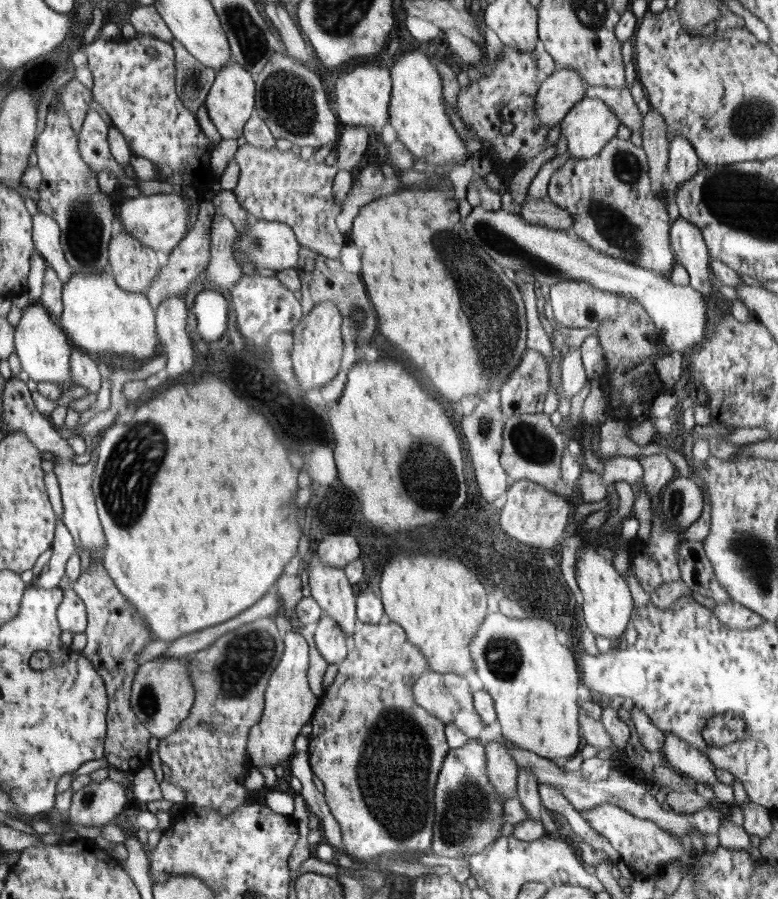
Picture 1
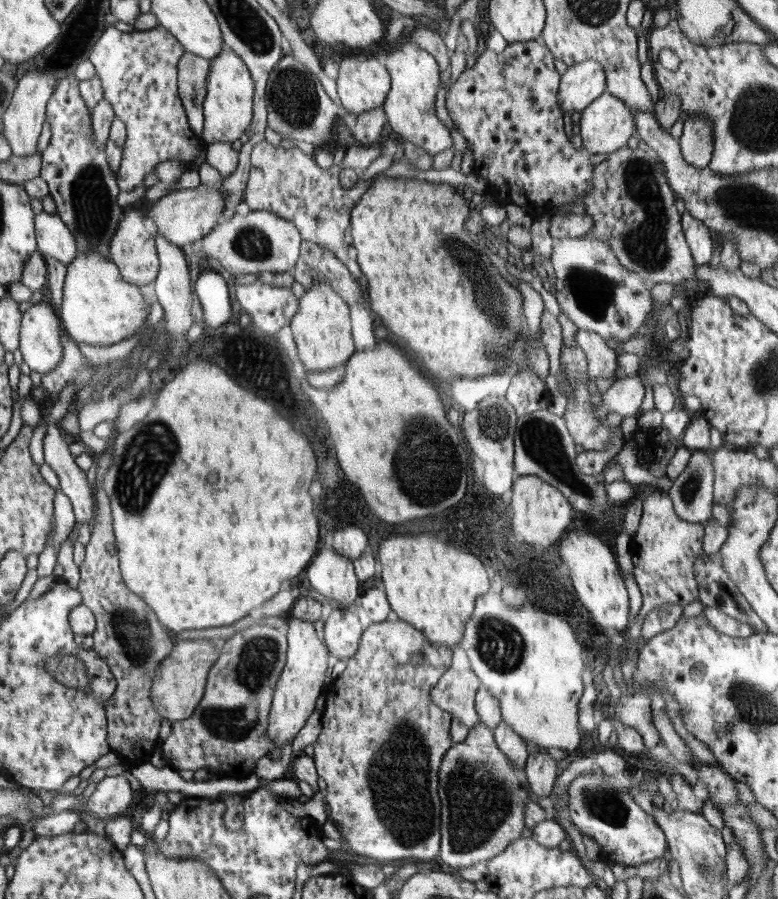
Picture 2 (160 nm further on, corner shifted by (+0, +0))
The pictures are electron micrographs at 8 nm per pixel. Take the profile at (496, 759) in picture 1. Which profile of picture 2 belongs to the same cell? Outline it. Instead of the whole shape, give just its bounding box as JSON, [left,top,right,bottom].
[493,720,529,769]

